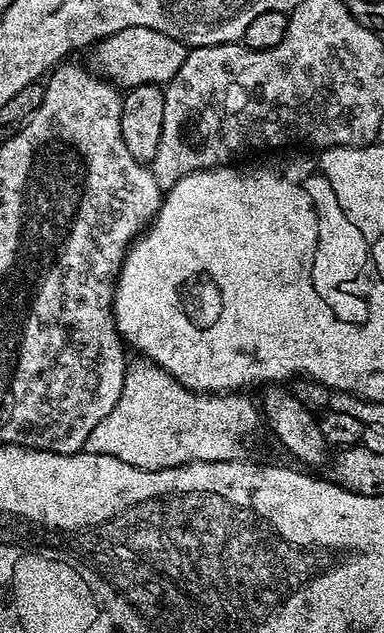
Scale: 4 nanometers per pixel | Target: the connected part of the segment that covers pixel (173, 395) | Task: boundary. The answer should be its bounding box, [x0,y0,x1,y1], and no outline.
[84,359,263,469]

